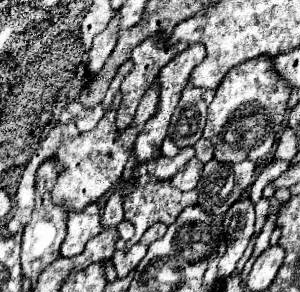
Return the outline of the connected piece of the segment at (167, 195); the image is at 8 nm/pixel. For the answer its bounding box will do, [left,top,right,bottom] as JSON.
[124,170,198,251]

